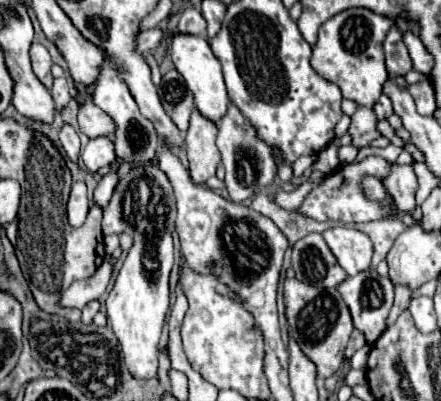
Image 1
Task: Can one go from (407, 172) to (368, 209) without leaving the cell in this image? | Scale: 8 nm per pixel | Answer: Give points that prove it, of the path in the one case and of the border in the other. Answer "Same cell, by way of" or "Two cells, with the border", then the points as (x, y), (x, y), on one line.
Two cells, with the border (387, 192), (393, 197), (394, 203), (397, 205), (397, 208), (399, 209), (399, 212), (401, 214)

